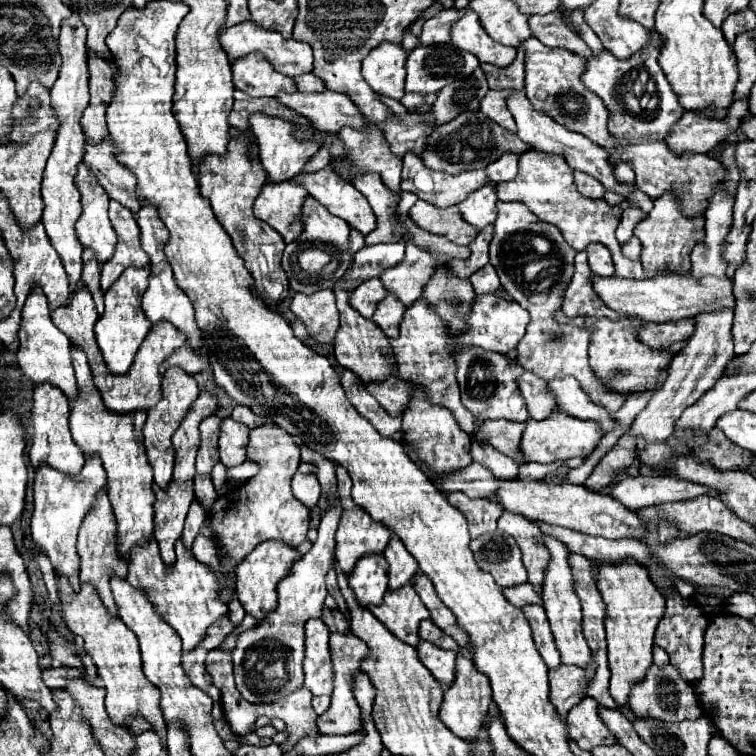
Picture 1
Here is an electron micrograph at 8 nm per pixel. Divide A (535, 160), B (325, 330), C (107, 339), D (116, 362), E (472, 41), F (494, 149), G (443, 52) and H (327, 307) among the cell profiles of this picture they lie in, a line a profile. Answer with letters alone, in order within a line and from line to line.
A
B H
C D
E
F
G

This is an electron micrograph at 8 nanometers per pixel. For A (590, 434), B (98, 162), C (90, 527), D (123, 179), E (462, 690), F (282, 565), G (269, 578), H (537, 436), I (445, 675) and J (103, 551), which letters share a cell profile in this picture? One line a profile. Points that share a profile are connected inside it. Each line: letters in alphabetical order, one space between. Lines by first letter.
A H
B D
C J
E
F G
I

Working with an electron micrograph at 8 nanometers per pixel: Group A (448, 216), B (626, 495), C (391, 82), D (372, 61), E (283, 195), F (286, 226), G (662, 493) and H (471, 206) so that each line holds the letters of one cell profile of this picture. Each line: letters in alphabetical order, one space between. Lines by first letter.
A
B G
C D
E F
H

